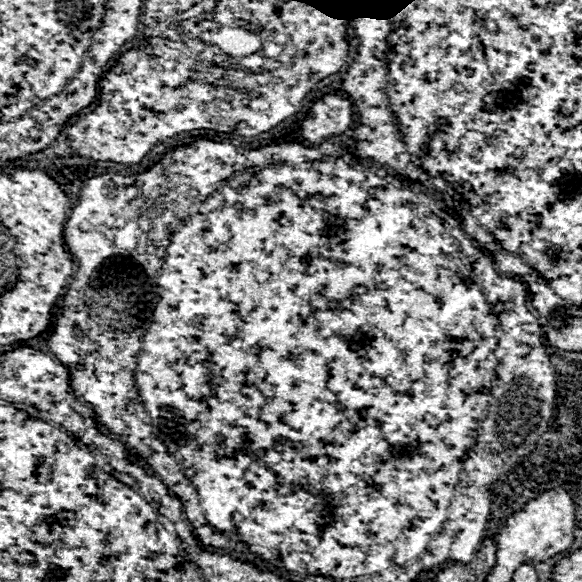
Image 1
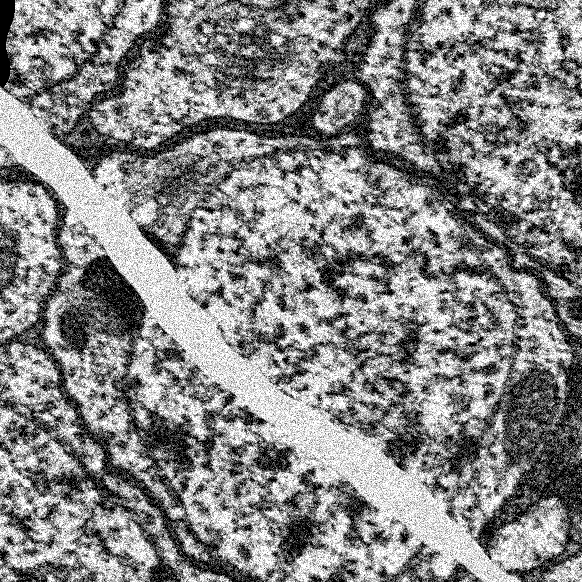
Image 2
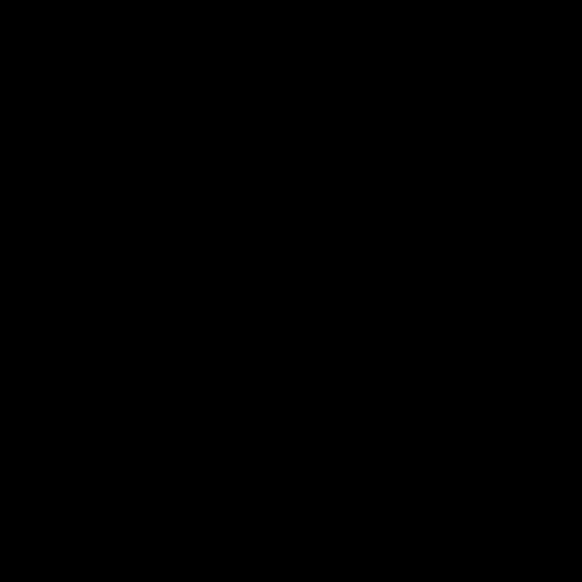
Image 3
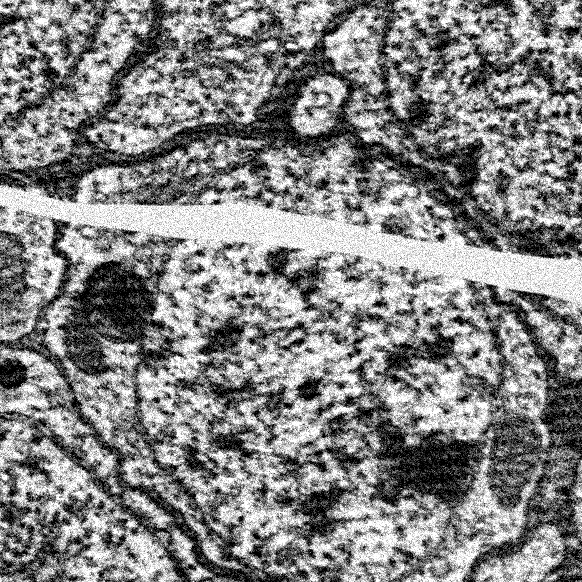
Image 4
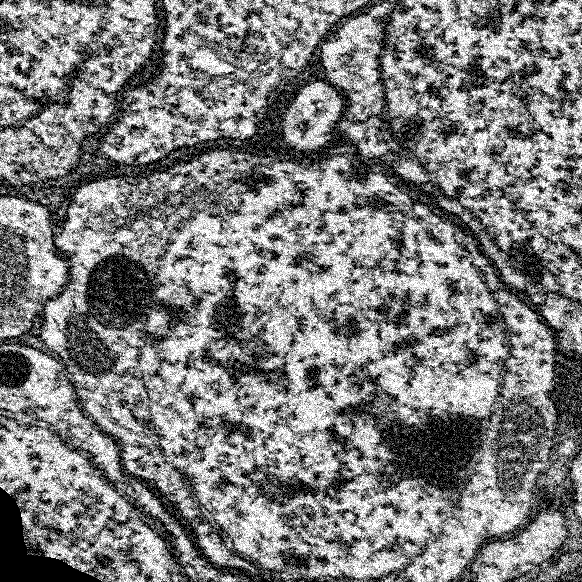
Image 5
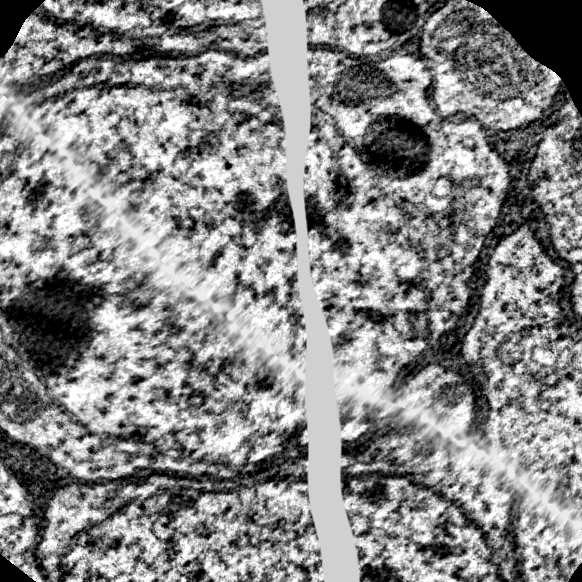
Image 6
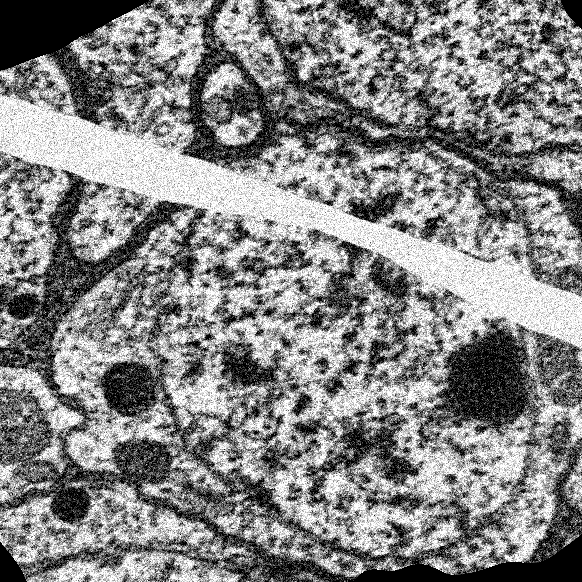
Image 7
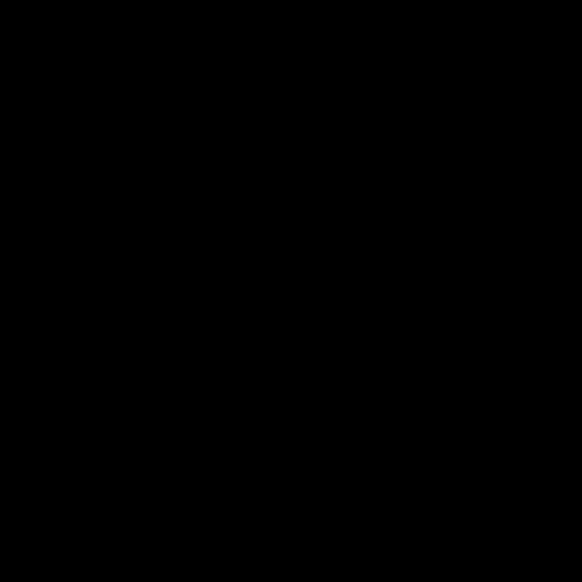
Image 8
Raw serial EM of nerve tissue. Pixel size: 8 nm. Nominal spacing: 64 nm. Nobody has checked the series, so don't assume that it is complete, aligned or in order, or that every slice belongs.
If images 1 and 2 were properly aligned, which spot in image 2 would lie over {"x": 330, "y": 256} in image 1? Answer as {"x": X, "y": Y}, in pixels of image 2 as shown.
{"x": 340, "y": 248}

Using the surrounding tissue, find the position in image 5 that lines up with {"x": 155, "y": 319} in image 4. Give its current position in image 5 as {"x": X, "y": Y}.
{"x": 159, "y": 302}

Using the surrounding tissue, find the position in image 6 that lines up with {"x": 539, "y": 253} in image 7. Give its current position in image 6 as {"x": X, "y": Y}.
{"x": 60, "y": 417}

